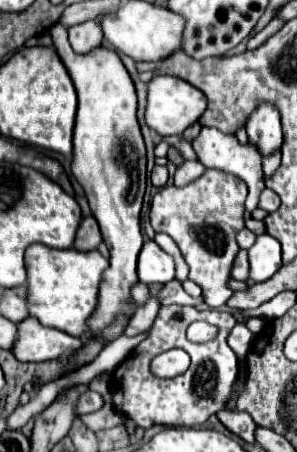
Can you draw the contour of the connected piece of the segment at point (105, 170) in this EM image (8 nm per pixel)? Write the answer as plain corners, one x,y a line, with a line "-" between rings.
54,25
50,33
78,95
72,173
82,185
92,215
100,225
104,243
110,249
110,267
104,271
100,305
94,317
88,321
90,333
98,333
98,329
102,329
102,325
106,325
106,321
118,313
122,301
130,297
130,285
138,281
136,261
142,249
140,209
146,189
146,149
136,119
134,83
118,53
98,47
94,53
78,55
72,51
66,29
62,29
62,25

